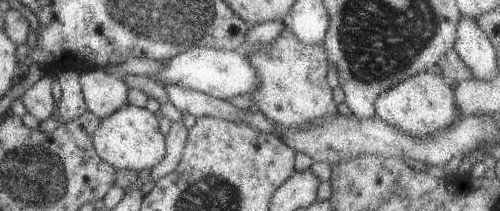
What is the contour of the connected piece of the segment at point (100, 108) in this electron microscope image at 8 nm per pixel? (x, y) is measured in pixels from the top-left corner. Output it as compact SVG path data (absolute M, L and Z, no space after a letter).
M102 70L85 71L77 74L85 108L96 118L112 114L118 107L124 106L127 86L119 78Z

